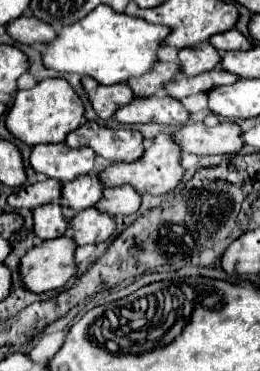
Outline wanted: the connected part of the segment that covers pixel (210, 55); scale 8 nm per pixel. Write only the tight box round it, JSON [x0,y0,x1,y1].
[179,42,221,76]

